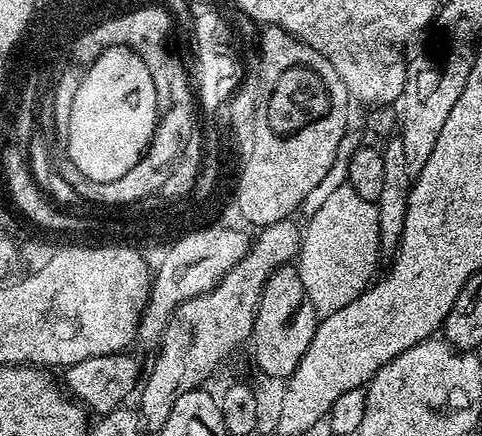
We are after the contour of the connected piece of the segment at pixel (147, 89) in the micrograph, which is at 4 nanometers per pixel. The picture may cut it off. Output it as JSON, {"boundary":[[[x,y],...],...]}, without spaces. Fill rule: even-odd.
{"boundary":[[[129,46],[105,48],[103,54],[96,56],[85,69],[87,70],[80,77],[81,85],[71,107],[67,155],[86,178],[94,179],[95,182],[115,182],[139,162],[152,142],[153,132],[159,123],[157,84],[149,73],[150,65]]]}

